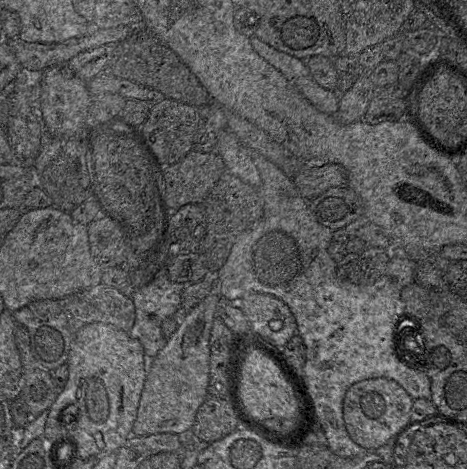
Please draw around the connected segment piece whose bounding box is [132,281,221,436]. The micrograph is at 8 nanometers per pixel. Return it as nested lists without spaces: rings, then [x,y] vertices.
[[[217,281],[213,293],[181,317],[178,328],[165,346],[149,360],[132,435],[190,432],[198,408],[208,397],[210,332],[221,306],[220,297],[220,283]]]

